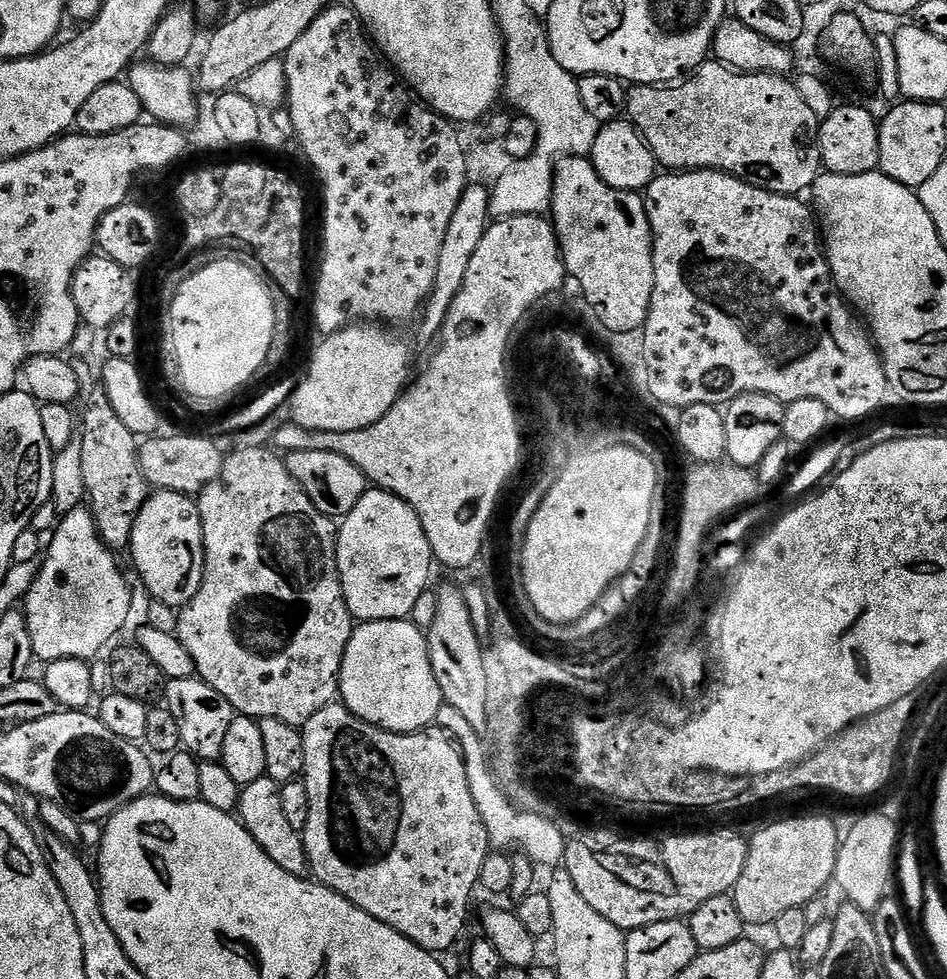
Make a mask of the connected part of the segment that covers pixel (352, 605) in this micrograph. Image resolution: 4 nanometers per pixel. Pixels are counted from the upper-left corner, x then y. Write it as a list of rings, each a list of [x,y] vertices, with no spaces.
[[[373,487],[362,494],[358,506],[339,521],[336,533],[336,561],[340,571],[346,606],[353,618],[360,622],[369,620],[407,620],[414,610],[414,602],[429,591],[428,579],[434,569],[432,547],[422,530],[418,514],[402,498]]]

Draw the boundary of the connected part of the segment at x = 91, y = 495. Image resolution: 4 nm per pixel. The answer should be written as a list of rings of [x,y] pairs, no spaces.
[[[97,390],[92,396],[92,401],[85,406],[84,416],[82,412],[82,431],[78,438],[82,442],[82,478],[86,478],[88,491],[86,500],[91,507],[92,517],[96,519],[100,537],[113,550],[127,549],[132,543],[132,531],[134,520],[138,518],[138,510],[142,510],[150,495],[150,487],[140,465],[138,437],[130,430],[126,430],[126,425],[122,422],[122,418],[118,418],[114,406],[110,406],[107,392]]]

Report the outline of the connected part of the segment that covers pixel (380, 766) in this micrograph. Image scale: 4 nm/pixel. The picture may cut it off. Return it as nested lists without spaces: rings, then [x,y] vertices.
[[[333,702],[318,710],[314,718],[303,724],[302,731],[306,746],[306,766],[302,779],[308,795],[308,817],[302,835],[311,875],[330,890],[342,894],[354,906],[366,910],[366,914],[378,918],[378,922],[410,938],[410,942],[414,942],[422,950],[441,954],[440,952],[446,951],[447,948],[454,947],[456,939],[463,934],[464,927],[468,924],[468,907],[472,904],[472,891],[477,891],[482,874],[482,862],[486,862],[490,845],[482,814],[475,805],[470,782],[467,781],[464,755],[452,732],[439,726],[429,726],[419,732],[388,732],[358,718],[343,702]]]

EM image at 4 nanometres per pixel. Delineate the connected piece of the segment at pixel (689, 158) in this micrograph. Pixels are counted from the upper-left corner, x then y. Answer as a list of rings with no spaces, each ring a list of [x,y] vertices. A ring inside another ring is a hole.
[[[705,62],[675,86],[637,84],[629,87],[626,116],[644,137],[657,165],[664,170],[711,168],[713,172],[729,172],[767,192],[795,197],[807,193],[822,172],[822,120],[810,110],[791,79],[771,76],[769,72],[737,72],[719,62]]]

